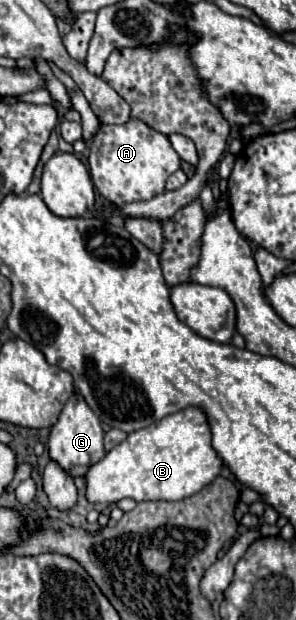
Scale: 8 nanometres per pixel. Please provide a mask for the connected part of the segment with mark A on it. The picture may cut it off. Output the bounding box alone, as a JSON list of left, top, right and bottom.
[89,118,181,206]

